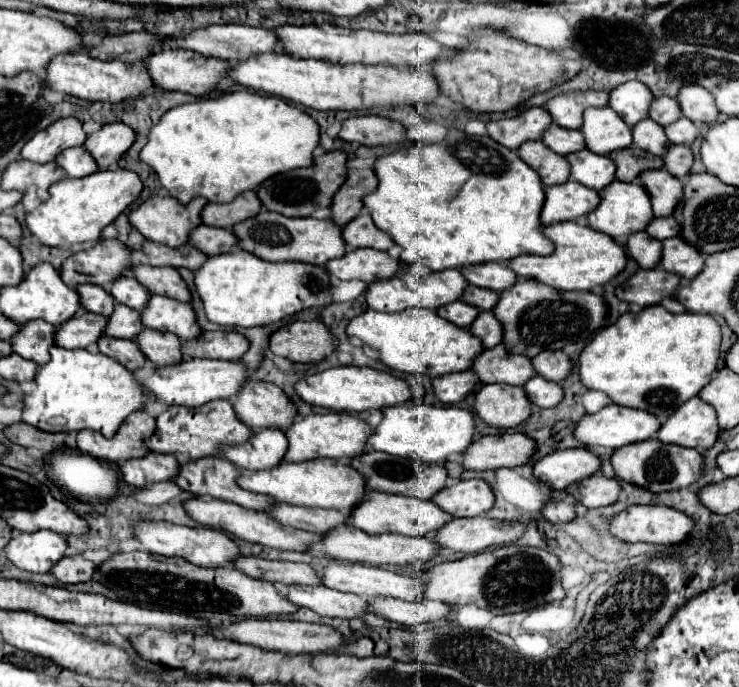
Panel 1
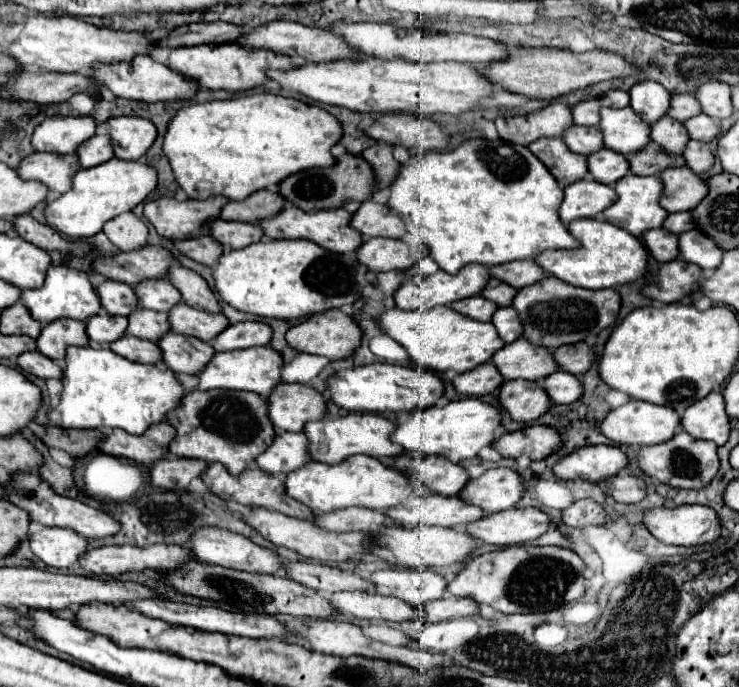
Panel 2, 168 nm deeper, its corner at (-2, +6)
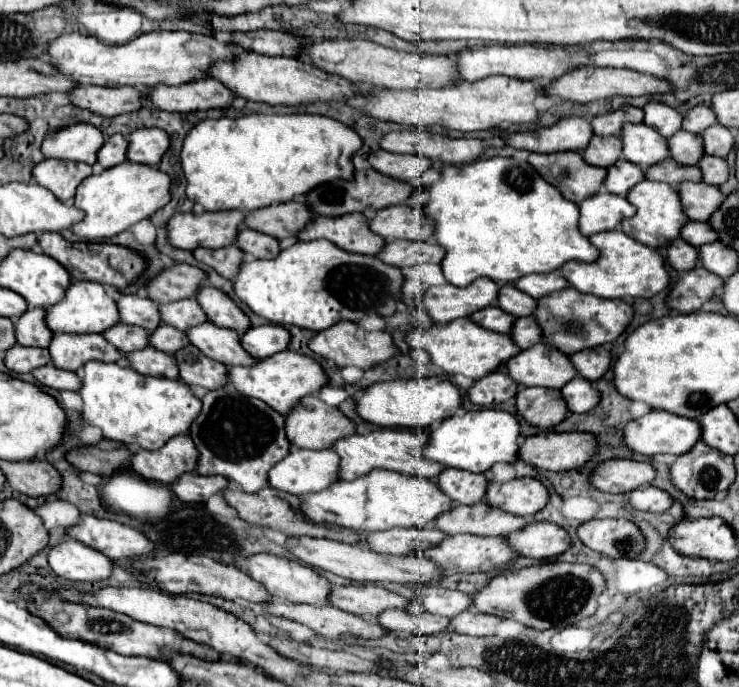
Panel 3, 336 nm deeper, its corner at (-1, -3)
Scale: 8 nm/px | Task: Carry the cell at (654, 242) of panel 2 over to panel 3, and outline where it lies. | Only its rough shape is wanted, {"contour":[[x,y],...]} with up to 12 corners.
{"contour":[[675,239],[667,261],[677,271],[691,271],[699,255],[693,245]]}

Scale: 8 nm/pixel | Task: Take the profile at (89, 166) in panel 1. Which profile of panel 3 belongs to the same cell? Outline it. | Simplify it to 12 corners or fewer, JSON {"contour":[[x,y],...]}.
{"contour":[[113,135],[97,153],[103,169],[127,161],[127,139]]}

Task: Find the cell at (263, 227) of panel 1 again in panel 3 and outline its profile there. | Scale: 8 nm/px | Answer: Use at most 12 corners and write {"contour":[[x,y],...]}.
{"contour":[[315,217],[301,241],[327,239],[337,247],[377,255],[385,239],[369,217]]}

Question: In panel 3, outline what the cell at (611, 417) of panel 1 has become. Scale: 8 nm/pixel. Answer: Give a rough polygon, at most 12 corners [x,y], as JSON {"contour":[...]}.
{"contour":[[651,411],[625,427],[625,443],[641,455],[683,455],[701,425]]}

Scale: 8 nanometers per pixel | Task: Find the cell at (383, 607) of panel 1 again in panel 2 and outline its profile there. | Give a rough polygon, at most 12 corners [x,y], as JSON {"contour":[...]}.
{"contour":[[448,596],[422,606],[428,622],[476,616],[470,598]]}

